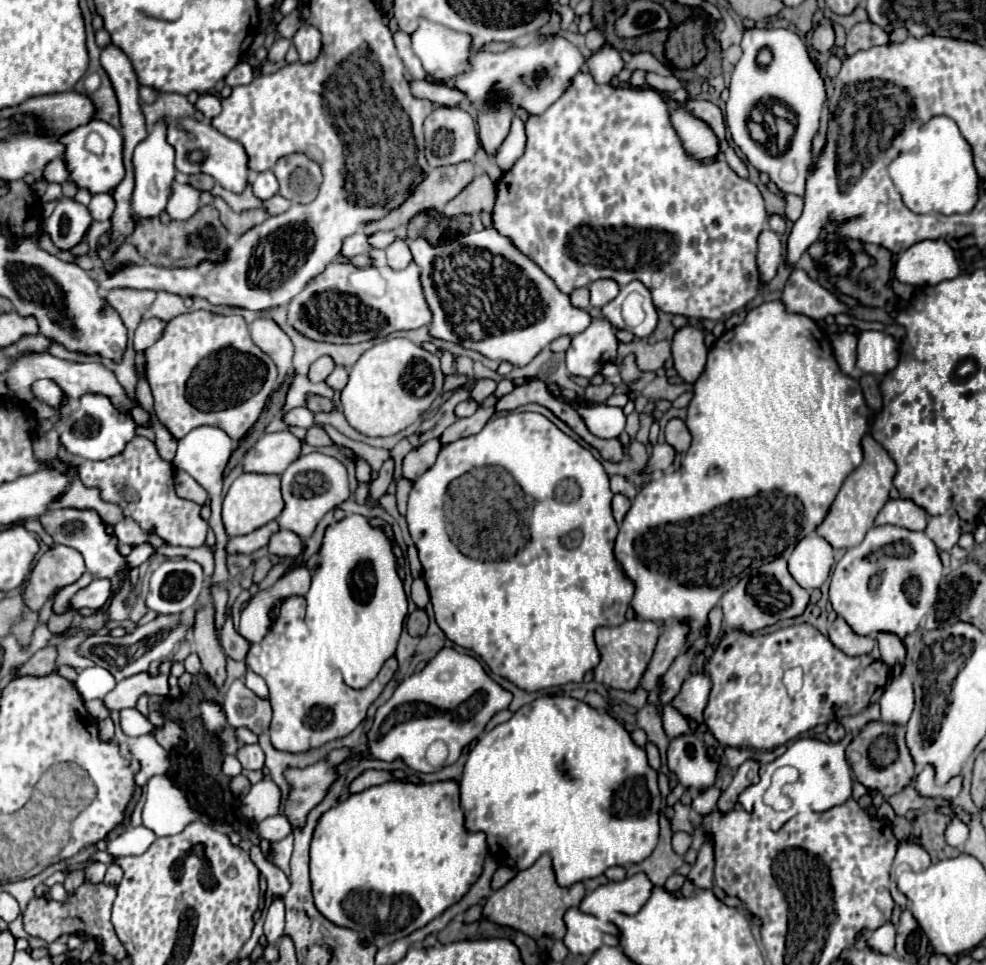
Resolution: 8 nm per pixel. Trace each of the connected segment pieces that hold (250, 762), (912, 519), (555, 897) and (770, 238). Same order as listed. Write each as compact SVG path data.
M242 744L236 750L236 758L246 770L262 770L264 768L264 752L258 744Z
M898 498L898 500L888 500L884 504L884 508L876 516L874 524L876 526L892 524L892 526L900 526L900 528L906 528L906 530L922 532L926 528L926 524L928 524L928 516L912 500Z
M542 856L532 868L518 872L504 888L492 892L492 896L484 904L484 918L490 922L496 922L500 926L510 926L514 930L522 930L524 934L532 938L540 936L550 936L554 940L562 940L566 934L566 924L564 924L564 910L570 906L578 906L584 898L584 886L582 882L570 886L570 888L560 888L554 880L554 870L552 870L552 860L550 856Z
M764 230L758 238L758 272L760 272L760 282L768 284L782 262L782 244L776 232Z

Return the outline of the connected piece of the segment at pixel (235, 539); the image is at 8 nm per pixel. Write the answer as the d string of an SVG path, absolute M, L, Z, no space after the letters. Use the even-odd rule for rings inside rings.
M268 522L266 526L246 534L246 536L228 536L226 542L226 554L252 554L256 550L260 550L262 546L268 544L268 536L272 536L272 532L278 530L276 522Z

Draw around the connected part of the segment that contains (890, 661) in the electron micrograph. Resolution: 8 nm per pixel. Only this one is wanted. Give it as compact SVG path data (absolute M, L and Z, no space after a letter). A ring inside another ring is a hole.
M878 632L876 634L876 642L878 642L878 648L880 648L884 664L888 664L898 674L900 672L898 658L906 656L906 648L904 648L902 640L892 632Z

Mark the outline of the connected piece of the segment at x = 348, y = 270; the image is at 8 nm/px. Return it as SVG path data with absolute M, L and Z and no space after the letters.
M332 262L320 276L312 278L296 298L292 298L288 322L298 332L304 332L304 336L312 336L312 340L356 344L400 330L430 326L432 312L420 284L420 268L414 262L400 272L390 266L354 268L348 262Z

